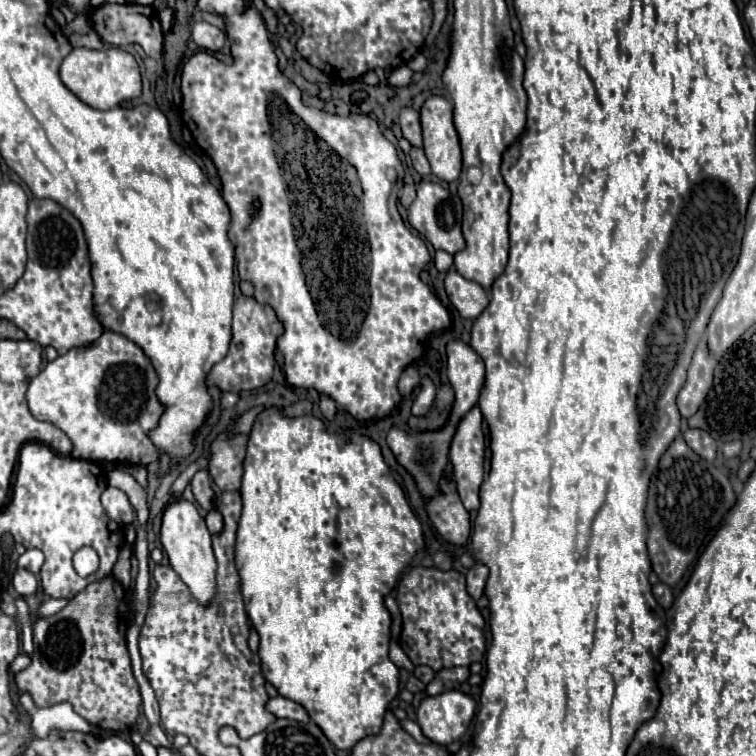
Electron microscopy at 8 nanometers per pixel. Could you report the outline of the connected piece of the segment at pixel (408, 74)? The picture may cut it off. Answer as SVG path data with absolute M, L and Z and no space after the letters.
M399 66L391 72L391 76L387 78L389 86L409 86L413 80L413 70L409 70L409 66Z

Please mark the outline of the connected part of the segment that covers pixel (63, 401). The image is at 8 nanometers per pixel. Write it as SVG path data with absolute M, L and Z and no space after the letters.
M105 330L99 340L89 346L73 348L63 356L47 362L47 366L29 382L27 404L37 420L51 422L61 428L73 442L73 458L91 462L121 462L129 466L149 466L161 460L161 450L149 440L151 430L157 428L165 406L157 398L157 372L147 354L123 334Z

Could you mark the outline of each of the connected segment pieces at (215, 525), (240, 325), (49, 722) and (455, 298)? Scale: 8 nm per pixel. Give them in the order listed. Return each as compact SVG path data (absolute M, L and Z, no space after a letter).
M209 510L209 512L207 512L207 516L205 516L205 520L207 520L207 526L209 526L211 534L217 534L217 532L221 532L221 528L223 528L223 522L221 522L221 516L217 514L217 510Z
M239 296L233 306L233 340L229 352L207 374L207 386L217 386L233 394L265 386L273 378L277 338L281 338L281 320L273 314L273 308L269 304L259 304L253 296Z
M67 702L41 708L41 710L37 708L31 710L31 726L33 726L33 736L39 736L39 738L47 736L49 730L79 730L89 734L101 732L97 726L85 722L79 714L75 714Z
M455 268L445 276L445 292L463 318L477 318L489 304L489 292L471 280L465 280Z

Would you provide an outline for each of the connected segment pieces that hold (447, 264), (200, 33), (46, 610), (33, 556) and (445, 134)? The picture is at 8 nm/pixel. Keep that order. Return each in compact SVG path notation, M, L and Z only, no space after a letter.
M439 250L439 252L435 254L435 268L437 268L439 272L447 272L451 266L453 266L453 256Z
M195 22L191 26L191 38L199 48L205 48L211 52L221 50L221 46L225 44L225 32L211 26L209 22Z
M50 598L47 601L41 603L39 608L39 615L41 617L49 617L57 612L59 612L62 608L64 608L67 603L68 599L60 598L60 599L52 599Z
M37 548L25 550L25 554L19 556L17 566L19 566L19 568L25 568L25 570L29 570L29 572L33 572L33 574L39 574L39 570L41 570L41 566L43 566L43 554L41 554L41 550L37 550Z
M431 96L421 106L419 113L423 150L425 150L425 156L429 158L433 174L445 182L455 182L461 174L461 142L459 142L459 136L457 136L457 130L453 124L451 102L445 100L443 96Z

